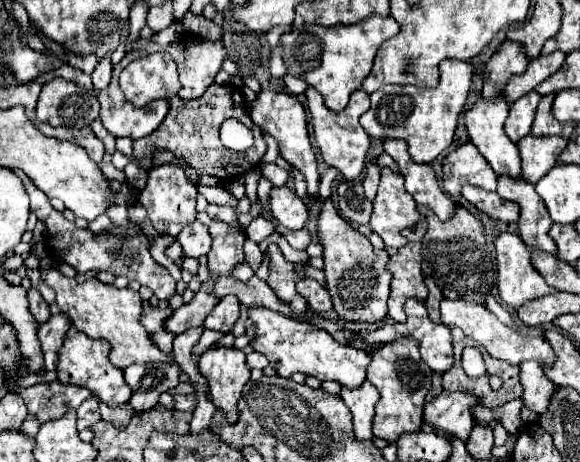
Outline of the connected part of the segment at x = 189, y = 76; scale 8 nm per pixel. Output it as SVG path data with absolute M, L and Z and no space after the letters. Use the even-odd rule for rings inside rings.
M186 38L172 44L172 58L178 64L182 100L200 98L214 82L216 72L222 68L226 48L220 42L206 42L198 38Z

